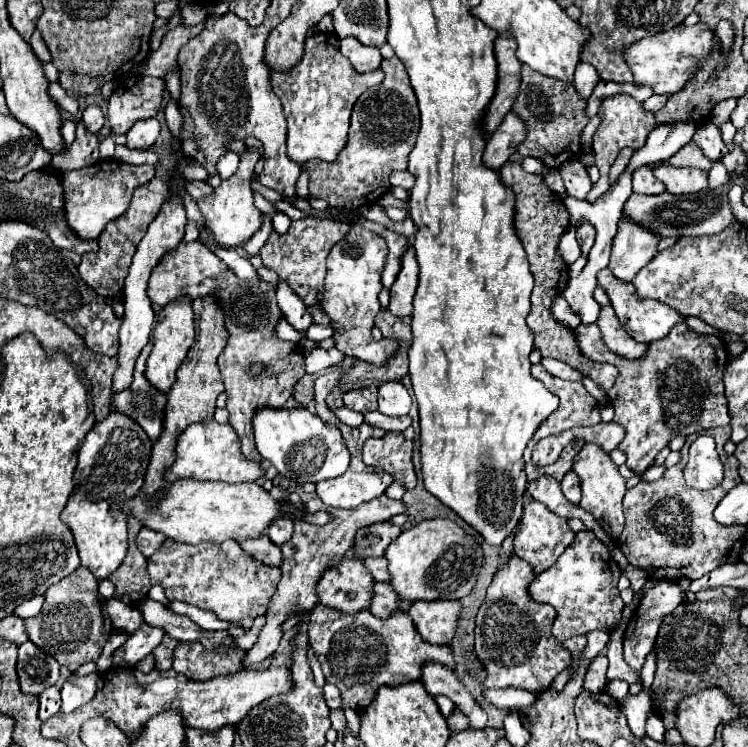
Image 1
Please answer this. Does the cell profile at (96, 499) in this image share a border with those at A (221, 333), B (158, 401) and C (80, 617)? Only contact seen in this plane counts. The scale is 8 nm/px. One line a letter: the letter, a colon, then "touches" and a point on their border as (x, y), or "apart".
A: touches (147, 465)
B: touches (136, 423)
C: touches (90, 572)

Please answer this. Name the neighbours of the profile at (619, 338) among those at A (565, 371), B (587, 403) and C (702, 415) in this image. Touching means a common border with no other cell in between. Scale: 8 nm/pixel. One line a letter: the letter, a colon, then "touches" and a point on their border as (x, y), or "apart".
A: apart
B: apart
C: touches (615, 352)

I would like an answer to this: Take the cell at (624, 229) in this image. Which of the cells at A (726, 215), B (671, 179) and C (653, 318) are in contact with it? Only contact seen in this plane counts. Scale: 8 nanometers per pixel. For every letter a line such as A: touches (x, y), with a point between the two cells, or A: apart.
A: touches (642, 225)
B: apart
C: touches (616, 278)

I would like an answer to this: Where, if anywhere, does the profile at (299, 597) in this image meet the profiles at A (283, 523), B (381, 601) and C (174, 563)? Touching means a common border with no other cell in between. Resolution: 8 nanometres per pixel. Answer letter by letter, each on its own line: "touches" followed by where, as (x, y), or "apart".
A: touches (291, 534)
B: apart
C: touches (274, 590)

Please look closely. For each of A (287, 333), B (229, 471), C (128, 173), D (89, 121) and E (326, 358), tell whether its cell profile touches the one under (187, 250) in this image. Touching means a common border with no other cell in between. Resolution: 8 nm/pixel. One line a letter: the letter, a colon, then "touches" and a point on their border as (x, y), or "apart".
A: touches (280, 338)
B: touches (239, 445)
C: apart
D: apart
E: touches (304, 363)

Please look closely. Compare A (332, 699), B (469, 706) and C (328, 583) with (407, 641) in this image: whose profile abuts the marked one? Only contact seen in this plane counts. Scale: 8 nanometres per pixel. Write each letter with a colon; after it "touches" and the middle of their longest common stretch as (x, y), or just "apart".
A: touches (336, 689)
B: touches (433, 662)
C: touches (342, 611)

